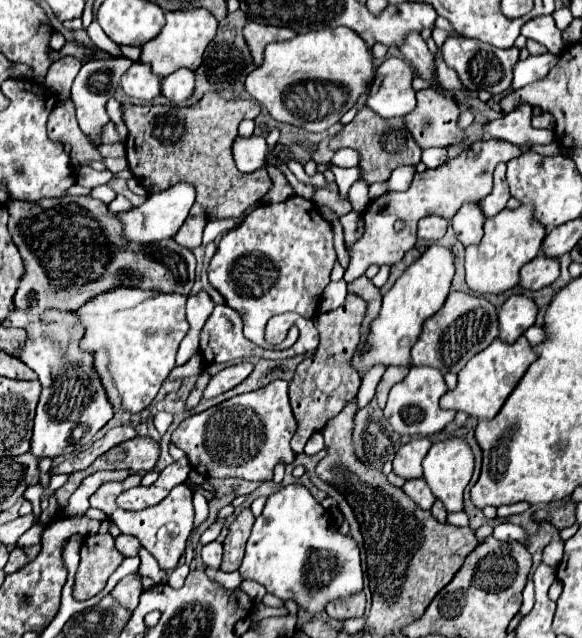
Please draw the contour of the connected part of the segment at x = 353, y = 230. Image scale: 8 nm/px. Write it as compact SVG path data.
M352 210L341 217L340 222L344 229L346 244L354 244L354 242L358 241L362 237L365 225L361 213Z

